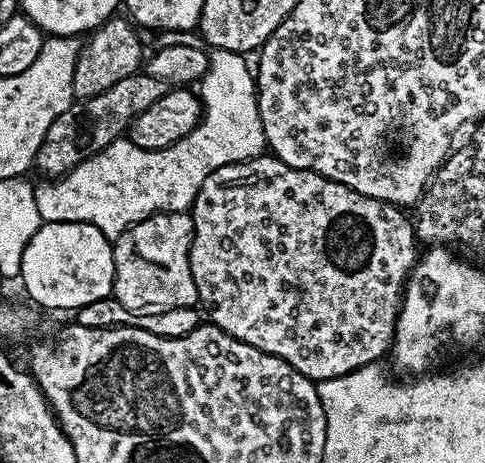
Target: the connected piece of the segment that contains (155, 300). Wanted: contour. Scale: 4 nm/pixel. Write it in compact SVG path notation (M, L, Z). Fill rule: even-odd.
M190 212L155 213L129 226L121 236L114 238L114 297L125 308L136 311L198 306L197 283L193 283L189 267L192 231Z

